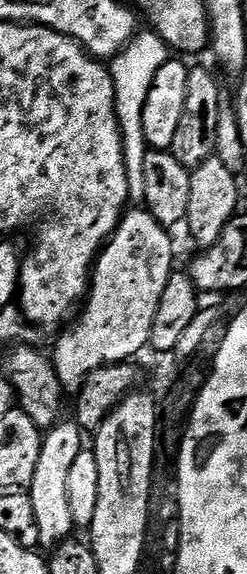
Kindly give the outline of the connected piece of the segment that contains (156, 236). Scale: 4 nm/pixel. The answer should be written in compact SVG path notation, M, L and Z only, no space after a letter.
M147 208L132 209L129 209L116 225L116 230L105 242L92 267L86 301L79 311L80 319L72 327L69 325L59 331L61 334L56 342L54 365L60 378L60 385L65 391L79 391L80 385L94 371L104 369L106 364L119 364L135 359L135 354L150 343L150 332L154 328L154 315L158 312L158 302L162 300L166 280L170 280L174 272L172 238L168 235L171 233L165 226L158 224L158 220L154 220L154 216Z

